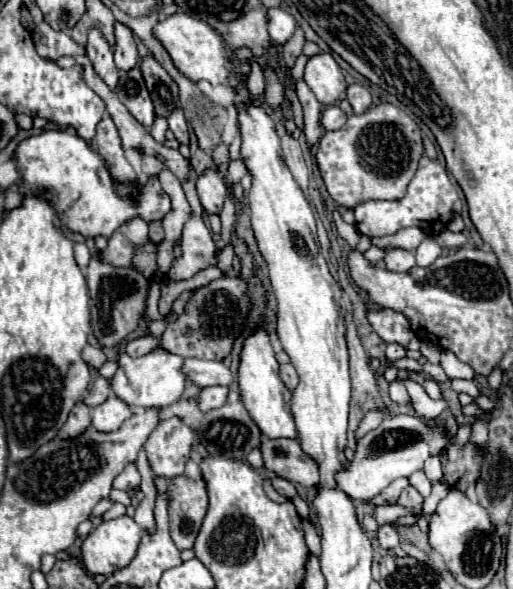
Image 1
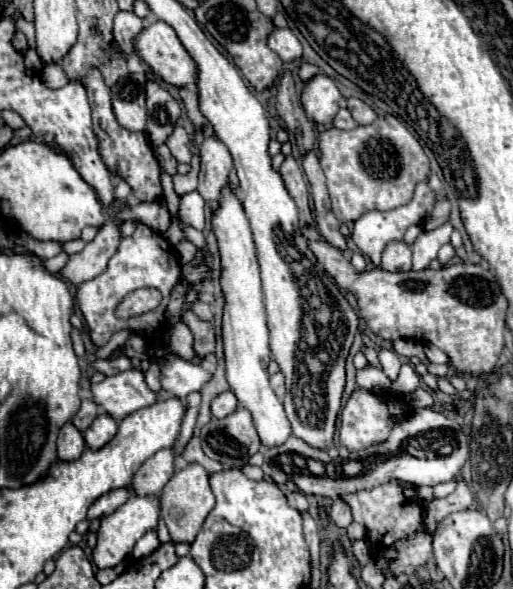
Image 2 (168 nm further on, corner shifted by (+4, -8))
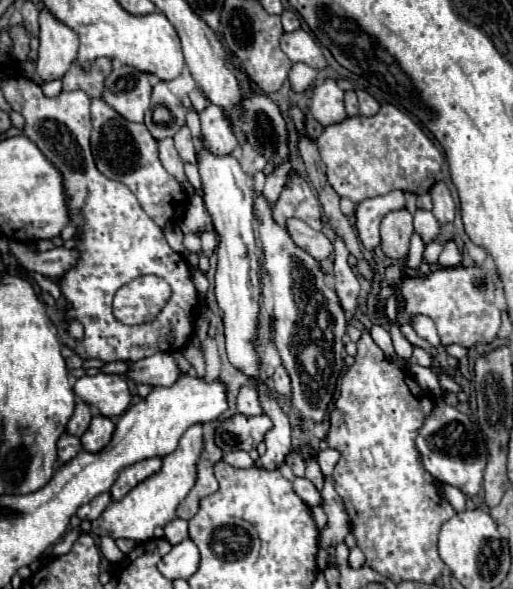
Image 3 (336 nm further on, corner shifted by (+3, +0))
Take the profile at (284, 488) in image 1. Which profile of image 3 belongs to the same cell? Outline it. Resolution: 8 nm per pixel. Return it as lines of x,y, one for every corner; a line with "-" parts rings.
295,478
293,480
293,490
295,494
307,504
307,506
315,506
321,502
321,494
317,492
317,488
307,480
307,478

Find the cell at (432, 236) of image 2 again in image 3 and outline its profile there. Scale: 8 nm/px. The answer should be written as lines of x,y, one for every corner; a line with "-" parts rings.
417,210
415,212
413,224
415,224
415,232
421,236
421,240
425,244
433,242
441,234
441,230
443,230
443,226
439,224
439,220
431,212
425,212
425,210

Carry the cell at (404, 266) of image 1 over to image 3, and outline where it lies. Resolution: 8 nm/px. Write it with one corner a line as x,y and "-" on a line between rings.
397,210
389,212
385,220
381,222
381,250
385,256
393,260
403,260
409,254
409,240
413,236
413,216
407,210

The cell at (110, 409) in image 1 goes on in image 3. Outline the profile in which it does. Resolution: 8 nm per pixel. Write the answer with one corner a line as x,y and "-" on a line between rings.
95,414
89,428
87,428
87,432
81,436
83,448
89,450
89,452
99,452
111,440
113,430
115,430
115,424
113,424
111,418

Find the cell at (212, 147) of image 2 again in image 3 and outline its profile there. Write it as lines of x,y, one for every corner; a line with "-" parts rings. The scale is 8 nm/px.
209,104
201,114
201,134
205,138
205,148
213,156
227,156
233,152
233,148
239,144
229,128
227,116
221,112
221,108

